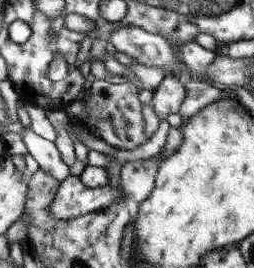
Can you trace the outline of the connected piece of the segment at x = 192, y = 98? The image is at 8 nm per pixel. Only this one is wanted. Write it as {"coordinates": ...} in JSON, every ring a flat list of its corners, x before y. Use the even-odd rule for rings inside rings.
{"coordinates":[[196,79,187,83,185,87,187,87,187,99,179,111,184,124,212,102,222,101,225,97,237,97,235,91,231,89,222,91,206,83,196,81]]}

